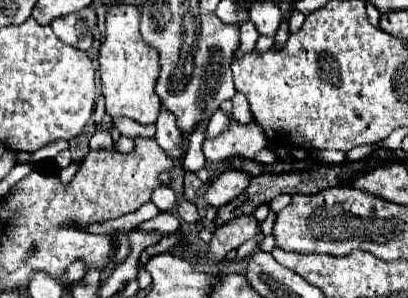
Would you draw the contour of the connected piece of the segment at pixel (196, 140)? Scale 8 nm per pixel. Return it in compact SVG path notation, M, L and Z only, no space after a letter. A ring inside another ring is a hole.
M201 122L198 128L188 136L188 149L186 151L183 169L196 172L204 167L205 157L202 152L202 144L205 140L205 130L208 122Z

